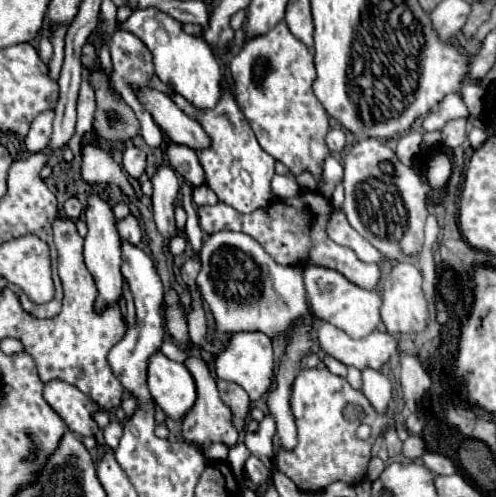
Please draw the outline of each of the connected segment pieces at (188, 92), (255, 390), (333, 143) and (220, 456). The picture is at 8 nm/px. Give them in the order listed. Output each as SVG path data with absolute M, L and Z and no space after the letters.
M152 8L134 10L132 16L124 24L120 24L120 28L136 34L150 48L150 52L154 54L156 76L168 88L172 88L176 94L184 96L192 106L202 108L202 110L210 110L218 104L218 100L222 96L220 64L214 58L212 48L200 36L190 36L190 34L182 32L180 22L176 22L172 16L168 16L164 12L156 12Z
M238 332L234 338L230 338L230 344L216 356L216 374L220 380L240 384L248 392L250 400L258 400L268 392L274 376L272 338L264 332Z
M332 128L326 136L326 144L330 148L332 154L340 154L344 152L344 146L346 146L346 134L342 128Z
M216 444L216 446L210 446L208 450L204 450L204 456L212 462L226 462L228 448L224 444Z

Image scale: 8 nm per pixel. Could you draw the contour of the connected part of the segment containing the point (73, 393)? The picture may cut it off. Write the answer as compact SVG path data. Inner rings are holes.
M50 380L44 386L44 398L72 432L80 436L94 436L98 432L98 424L92 414L102 408L76 386L64 380Z

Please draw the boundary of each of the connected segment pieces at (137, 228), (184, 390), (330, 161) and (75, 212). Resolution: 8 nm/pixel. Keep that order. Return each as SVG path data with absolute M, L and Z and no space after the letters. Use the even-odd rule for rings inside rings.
M128 214L126 218L118 220L118 232L120 232L122 238L126 238L132 244L140 244L140 240L144 236L142 226L140 226L140 220L134 214Z
M156 352L148 364L148 388L154 402L172 420L182 420L196 404L196 384L188 368Z
M328 156L324 162L324 182L322 182L324 194L330 196L336 182L340 182L340 180L342 180L342 164L334 156Z
M68 198L68 200L64 202L64 212L66 212L68 218L76 220L76 218L80 216L80 212L82 212L82 204L78 202L78 198Z

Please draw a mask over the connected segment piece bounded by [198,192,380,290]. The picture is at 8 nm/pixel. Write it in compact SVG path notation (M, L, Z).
M302 192L298 198L286 198L282 202L274 202L268 208L260 208L250 214L242 214L232 206L218 202L216 206L200 206L198 218L200 218L200 228L208 234L216 234L220 230L232 230L252 236L262 248L266 248L266 252L278 264L308 266L308 262L316 262L318 266L340 270L340 274L344 274L350 282L366 290L374 290L376 284L380 282L378 264L362 262L358 256L354 256L354 250L338 246L328 238L326 224L330 218L330 206L326 198L318 192Z

